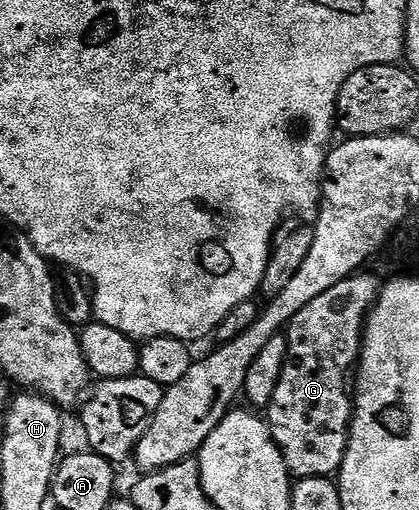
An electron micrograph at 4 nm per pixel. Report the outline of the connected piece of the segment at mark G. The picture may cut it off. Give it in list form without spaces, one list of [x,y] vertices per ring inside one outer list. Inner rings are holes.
[[[366,273],[353,274],[336,288],[328,288],[324,296],[316,296],[312,304],[296,312],[284,331],[284,368],[264,418],[295,479],[329,478],[342,466],[352,417],[352,394],[346,377],[351,377],[361,355],[362,331],[380,289],[380,282]]]

